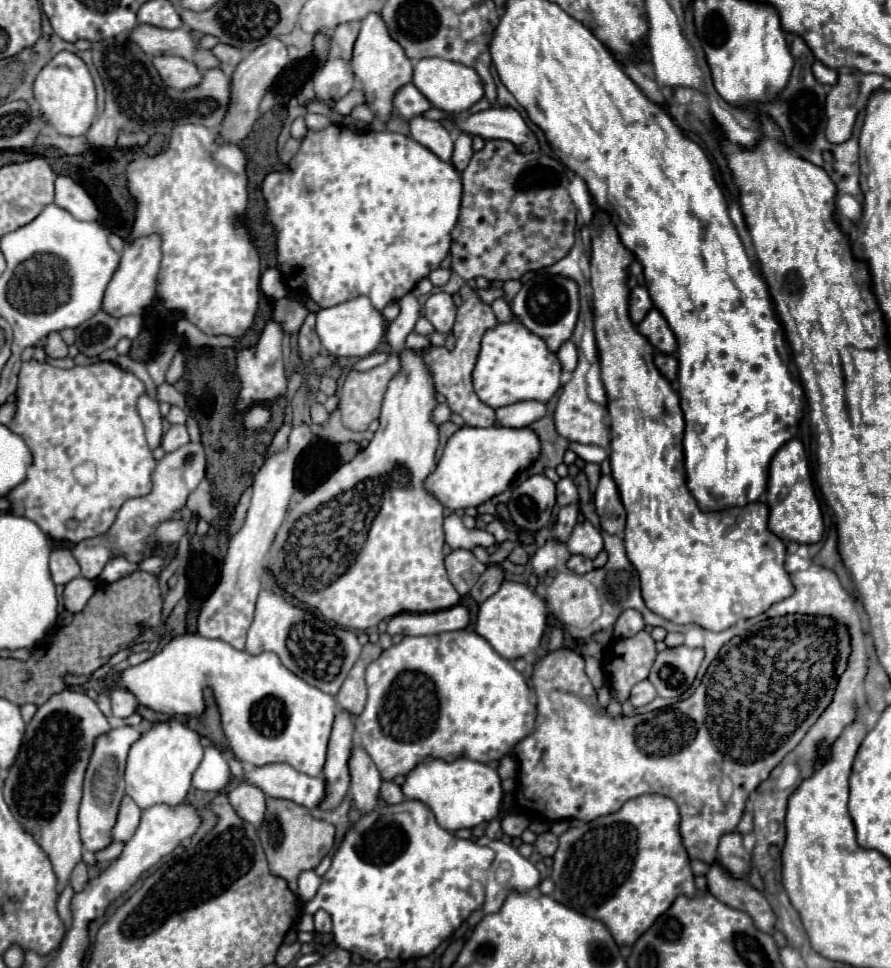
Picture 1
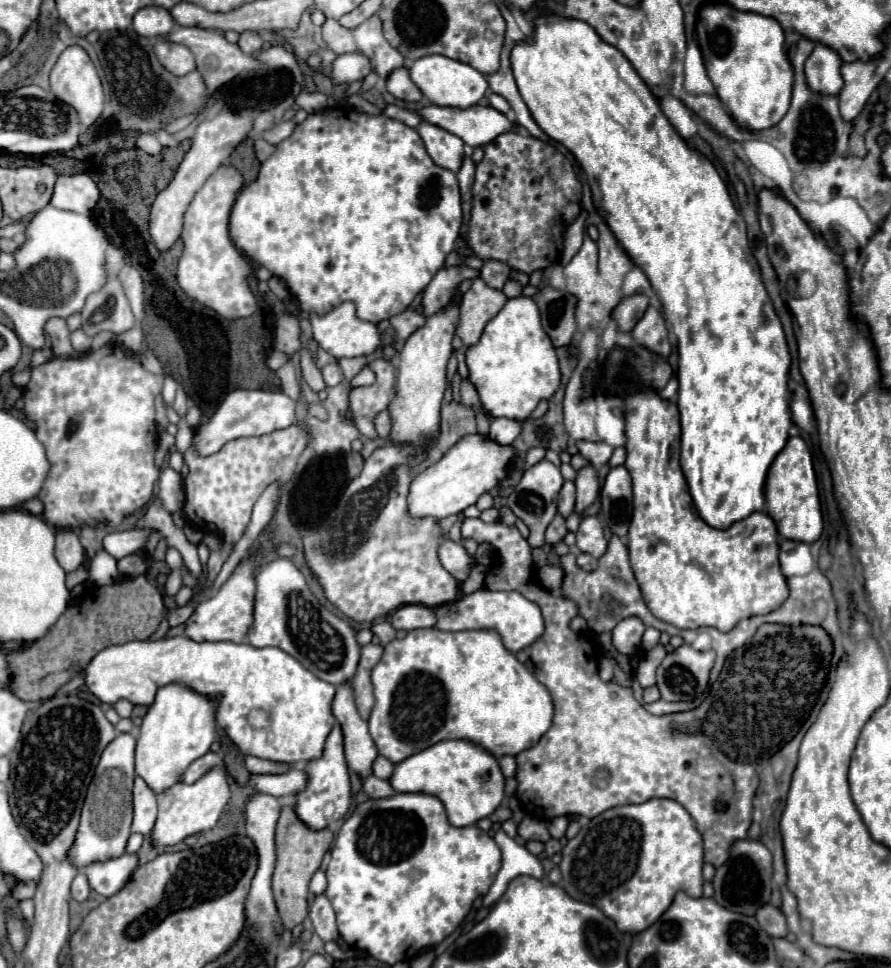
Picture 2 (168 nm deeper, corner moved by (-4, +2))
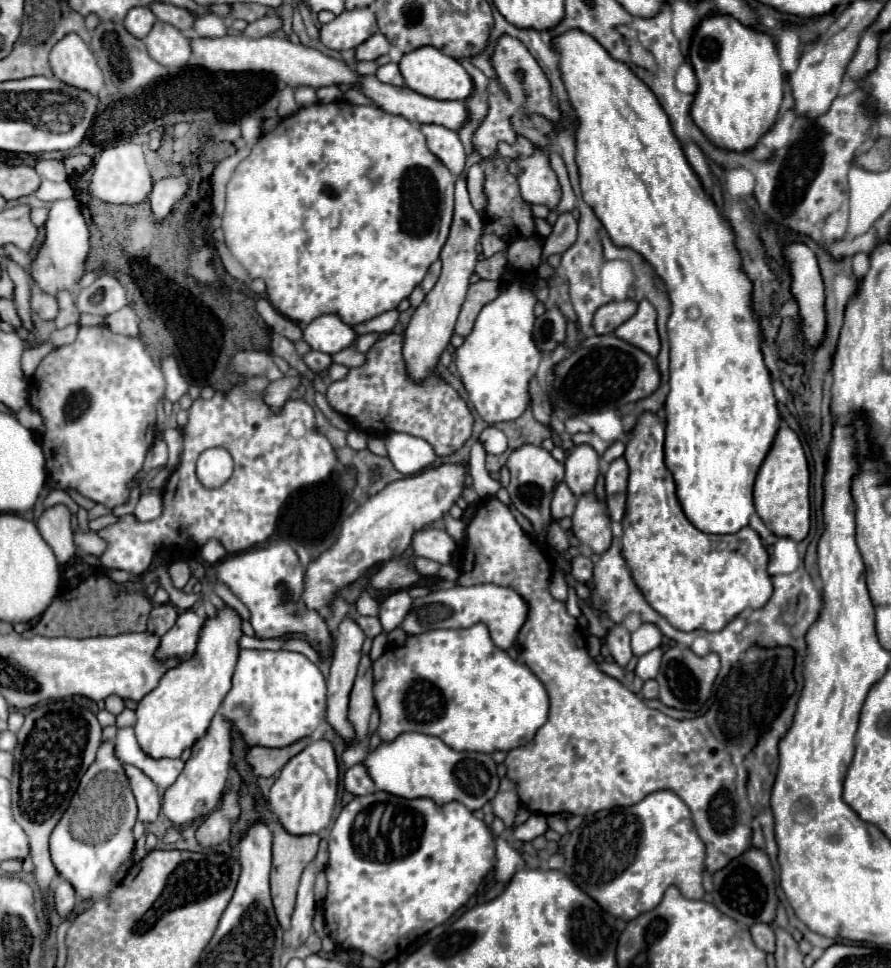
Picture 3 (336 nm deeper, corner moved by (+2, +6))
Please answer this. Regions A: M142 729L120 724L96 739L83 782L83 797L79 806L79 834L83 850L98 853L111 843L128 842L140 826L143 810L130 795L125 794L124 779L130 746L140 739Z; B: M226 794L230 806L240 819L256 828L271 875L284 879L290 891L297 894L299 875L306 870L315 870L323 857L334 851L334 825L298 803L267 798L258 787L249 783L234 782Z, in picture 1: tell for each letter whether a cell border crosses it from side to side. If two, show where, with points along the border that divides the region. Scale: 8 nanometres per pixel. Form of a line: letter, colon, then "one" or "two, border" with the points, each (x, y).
A: two, border (125, 794), (120, 801), (115, 824), (112, 827), (113, 840)
B: two, border (267, 798), (263, 820), (260, 823), (258, 832)

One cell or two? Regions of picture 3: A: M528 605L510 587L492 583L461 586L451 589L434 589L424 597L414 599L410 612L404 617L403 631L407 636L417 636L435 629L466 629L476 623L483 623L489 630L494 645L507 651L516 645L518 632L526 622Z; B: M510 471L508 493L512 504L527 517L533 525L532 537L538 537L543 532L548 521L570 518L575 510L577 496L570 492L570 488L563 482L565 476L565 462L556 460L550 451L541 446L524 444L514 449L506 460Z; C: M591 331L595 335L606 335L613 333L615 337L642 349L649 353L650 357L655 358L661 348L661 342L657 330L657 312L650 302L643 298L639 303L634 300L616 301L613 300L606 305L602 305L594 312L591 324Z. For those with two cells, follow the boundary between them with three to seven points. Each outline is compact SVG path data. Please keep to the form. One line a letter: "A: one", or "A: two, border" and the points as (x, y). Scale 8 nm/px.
A: one
B: two, border (562, 482), (554, 489), (550, 501), (551, 517)
C: two, border (637, 303), (636, 310), (613, 332)

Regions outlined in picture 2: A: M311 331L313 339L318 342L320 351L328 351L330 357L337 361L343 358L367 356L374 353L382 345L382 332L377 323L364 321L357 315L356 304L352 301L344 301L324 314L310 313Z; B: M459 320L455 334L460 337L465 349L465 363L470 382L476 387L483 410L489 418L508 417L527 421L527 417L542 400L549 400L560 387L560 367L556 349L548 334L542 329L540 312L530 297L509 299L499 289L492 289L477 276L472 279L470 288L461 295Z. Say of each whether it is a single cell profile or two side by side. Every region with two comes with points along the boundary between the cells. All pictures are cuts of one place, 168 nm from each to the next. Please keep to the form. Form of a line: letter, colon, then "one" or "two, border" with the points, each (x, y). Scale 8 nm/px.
A: one
B: two, border (508, 298), (485, 325), (477, 343), (466, 350)

